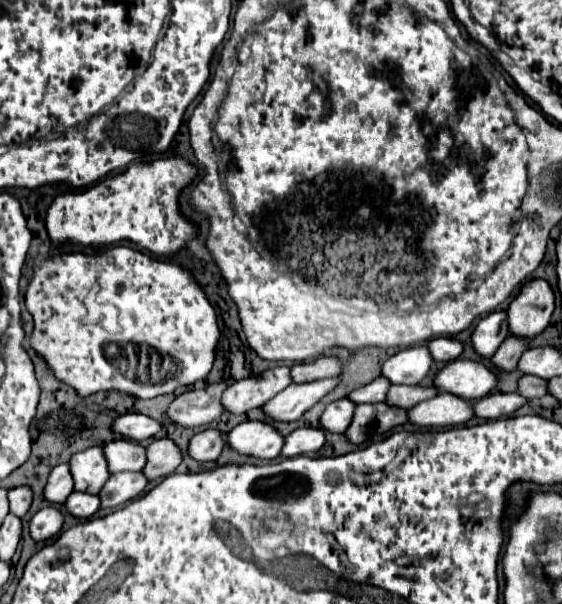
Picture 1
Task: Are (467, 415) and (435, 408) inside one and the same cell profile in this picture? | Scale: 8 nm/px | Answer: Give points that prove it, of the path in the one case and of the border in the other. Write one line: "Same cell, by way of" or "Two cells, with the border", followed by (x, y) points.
Same cell, by way of (451, 413)

